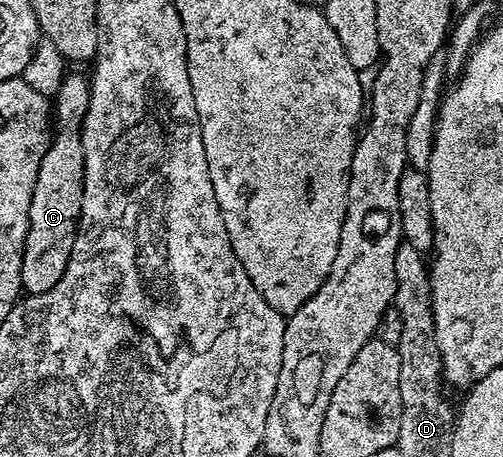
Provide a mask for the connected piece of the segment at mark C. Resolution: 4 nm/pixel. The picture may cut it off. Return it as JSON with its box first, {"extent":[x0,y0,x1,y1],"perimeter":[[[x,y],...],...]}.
{"extent":[21,72,90,294],"perimeter":[[[74,72],[64,77],[61,88],[53,95],[53,137],[51,147],[41,160],[41,168],[37,168],[33,204],[29,204],[29,232],[21,260],[21,284],[27,294],[49,292],[49,288],[65,276],[65,264],[69,264],[73,252],[85,180],[85,156],[79,133],[83,131],[90,95],[88,79]]]}

